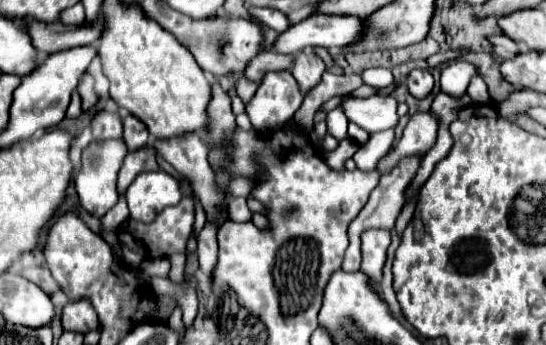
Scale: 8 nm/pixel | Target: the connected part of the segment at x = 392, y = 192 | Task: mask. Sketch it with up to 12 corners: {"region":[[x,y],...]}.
{"region":[[419,157],[381,177],[349,225],[345,271],[361,267],[361,233],[395,223]]}

